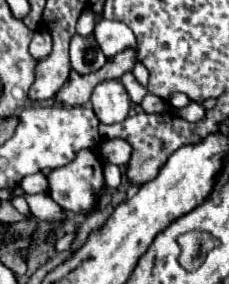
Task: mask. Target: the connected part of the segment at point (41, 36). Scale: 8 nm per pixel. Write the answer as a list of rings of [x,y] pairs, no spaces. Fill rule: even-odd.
[[[38,29],[34,33],[34,39],[30,43],[30,55],[34,59],[44,59],[48,57],[48,53],[52,51],[52,39],[50,39],[50,33],[46,29]]]

